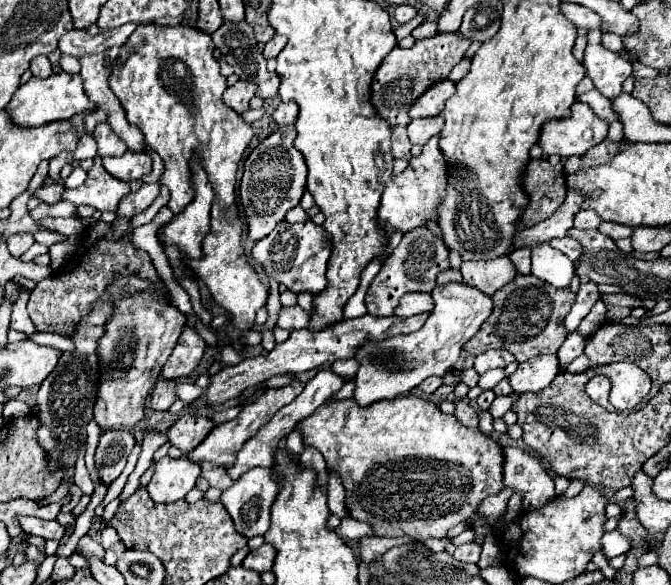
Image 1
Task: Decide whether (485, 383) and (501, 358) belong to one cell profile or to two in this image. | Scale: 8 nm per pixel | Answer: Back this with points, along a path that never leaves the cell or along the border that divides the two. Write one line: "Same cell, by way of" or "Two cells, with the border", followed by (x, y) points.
Two cells, with the border (480, 376), (483, 373), (486, 373), (487, 371), (493, 369), (501, 368), (503, 370)

